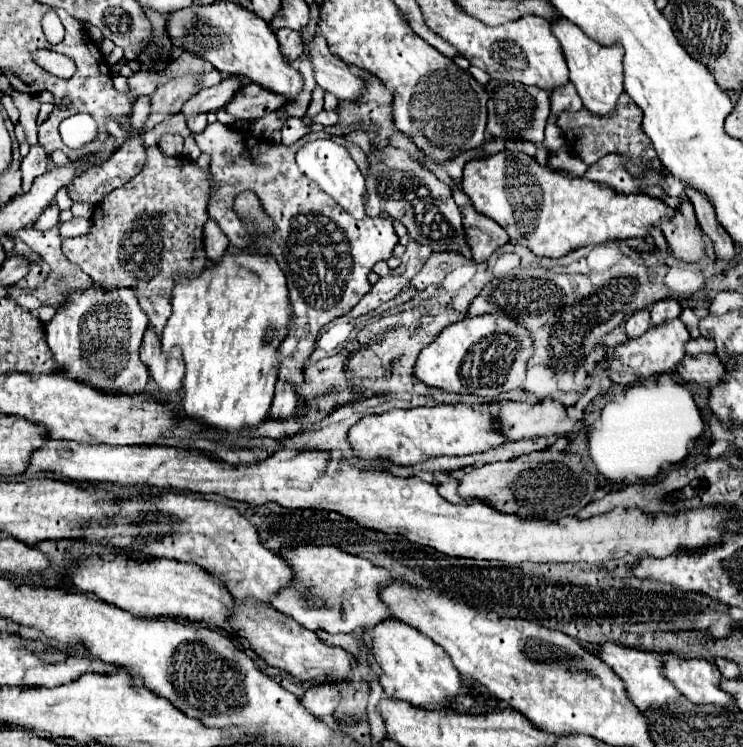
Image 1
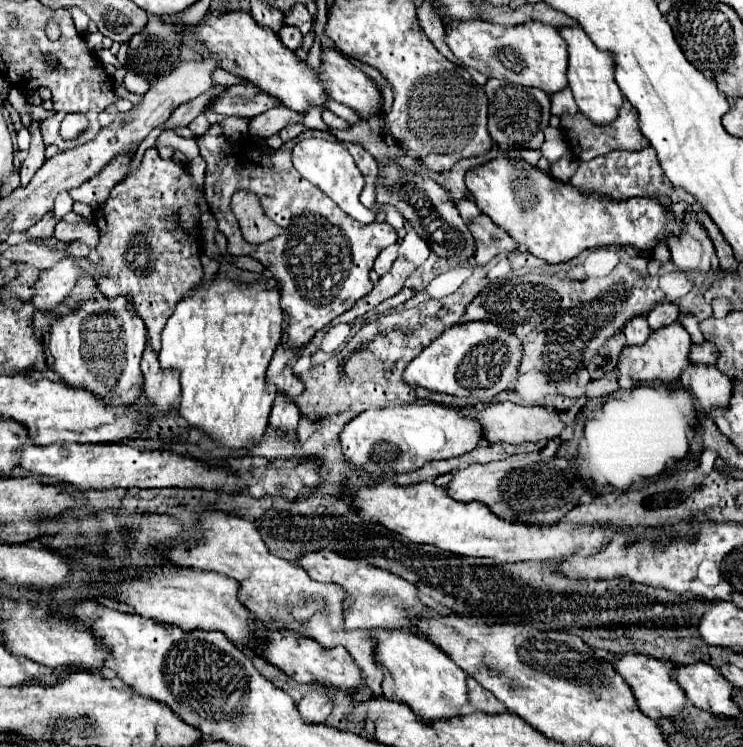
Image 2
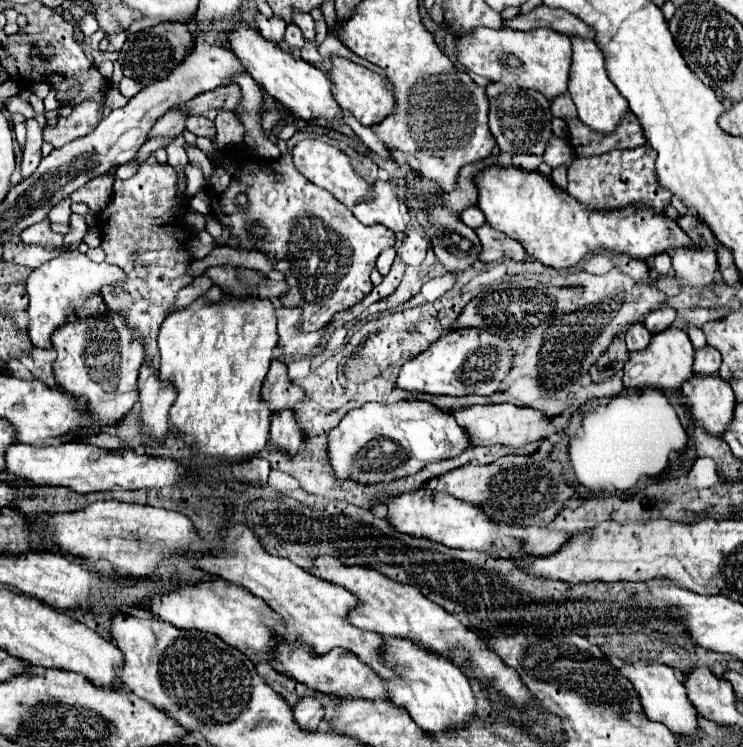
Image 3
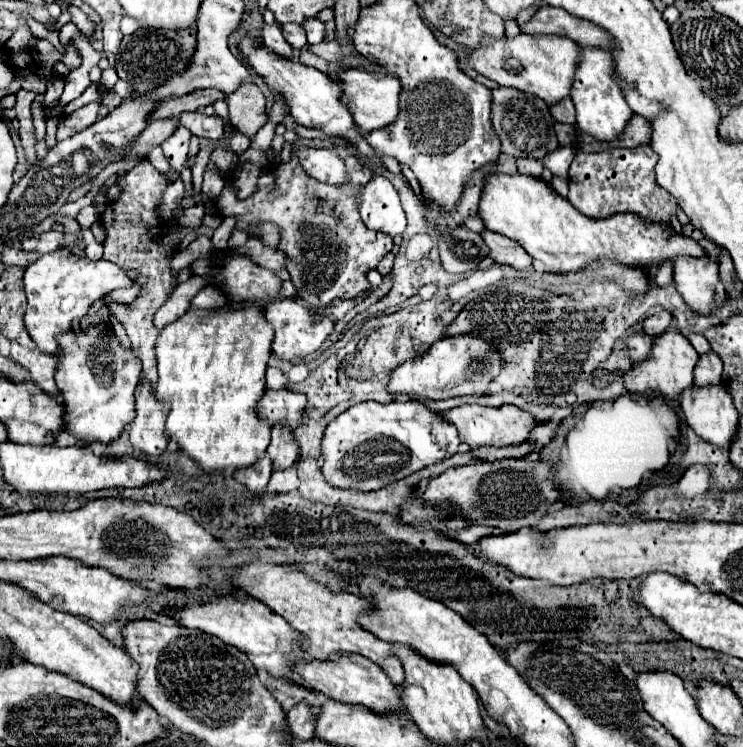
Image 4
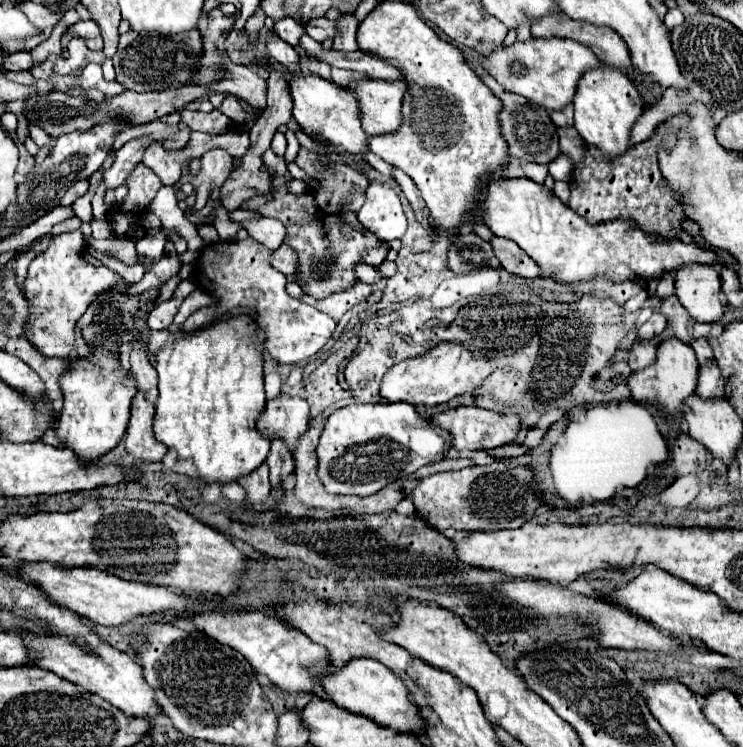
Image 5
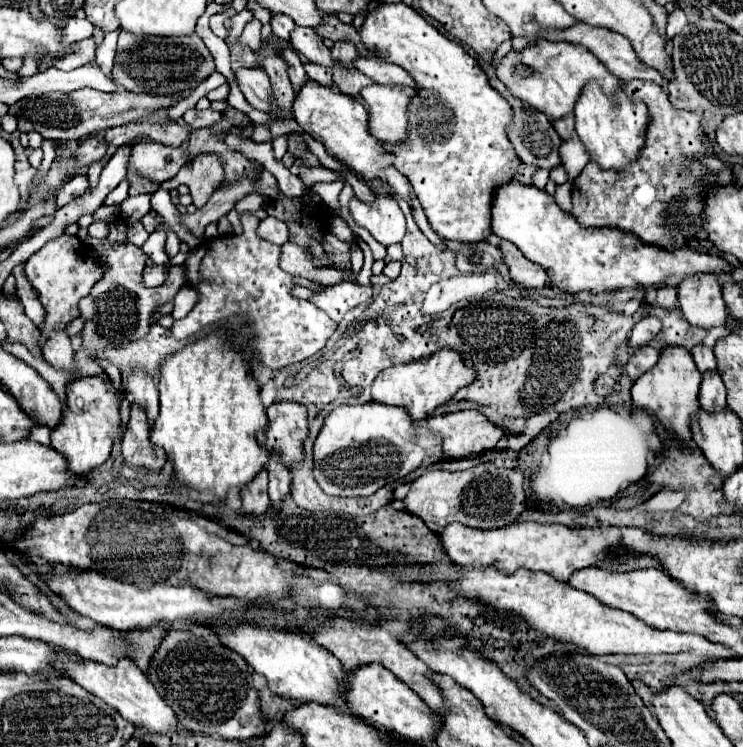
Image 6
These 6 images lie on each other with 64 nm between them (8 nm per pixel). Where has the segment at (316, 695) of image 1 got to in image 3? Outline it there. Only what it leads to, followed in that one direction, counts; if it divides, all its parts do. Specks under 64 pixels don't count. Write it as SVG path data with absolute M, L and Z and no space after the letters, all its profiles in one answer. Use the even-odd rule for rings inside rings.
M312 696L302 698L294 706L294 720L304 730L316 730L320 726L322 718L324 718L324 706L322 706L322 702L318 702Z

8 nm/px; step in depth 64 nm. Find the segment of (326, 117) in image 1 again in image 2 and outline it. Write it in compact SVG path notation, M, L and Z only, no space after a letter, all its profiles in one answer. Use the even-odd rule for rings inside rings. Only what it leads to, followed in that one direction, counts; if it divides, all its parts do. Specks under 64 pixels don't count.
M328 109L322 112L322 119L331 129L346 130L348 128L348 123L345 120L336 116Z

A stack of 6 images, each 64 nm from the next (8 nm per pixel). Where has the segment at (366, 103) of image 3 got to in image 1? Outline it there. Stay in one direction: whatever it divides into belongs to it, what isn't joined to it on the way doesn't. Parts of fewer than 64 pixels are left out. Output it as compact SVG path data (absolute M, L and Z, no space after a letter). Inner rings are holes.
M316 34L314 38L304 40L304 54L312 62L318 86L322 86L326 92L332 92L338 100L354 102L356 96L364 90L364 82L352 74L350 66L328 50L324 36Z

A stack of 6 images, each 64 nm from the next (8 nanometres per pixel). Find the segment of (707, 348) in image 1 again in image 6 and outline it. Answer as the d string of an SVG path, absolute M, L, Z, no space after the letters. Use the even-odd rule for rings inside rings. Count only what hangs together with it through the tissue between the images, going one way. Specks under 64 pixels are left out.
M718 372L712 376L704 376L700 384L700 406L706 412L718 412L726 408L726 388Z

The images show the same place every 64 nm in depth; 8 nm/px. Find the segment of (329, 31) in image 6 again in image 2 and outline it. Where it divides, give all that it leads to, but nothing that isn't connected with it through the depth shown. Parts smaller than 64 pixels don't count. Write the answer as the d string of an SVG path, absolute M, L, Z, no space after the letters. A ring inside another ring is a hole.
M296 4L296 8L292 8L292 12L288 12L288 16L284 16L284 24L296 26L302 34L308 34L312 30L312 16L306 10L306 6Z

